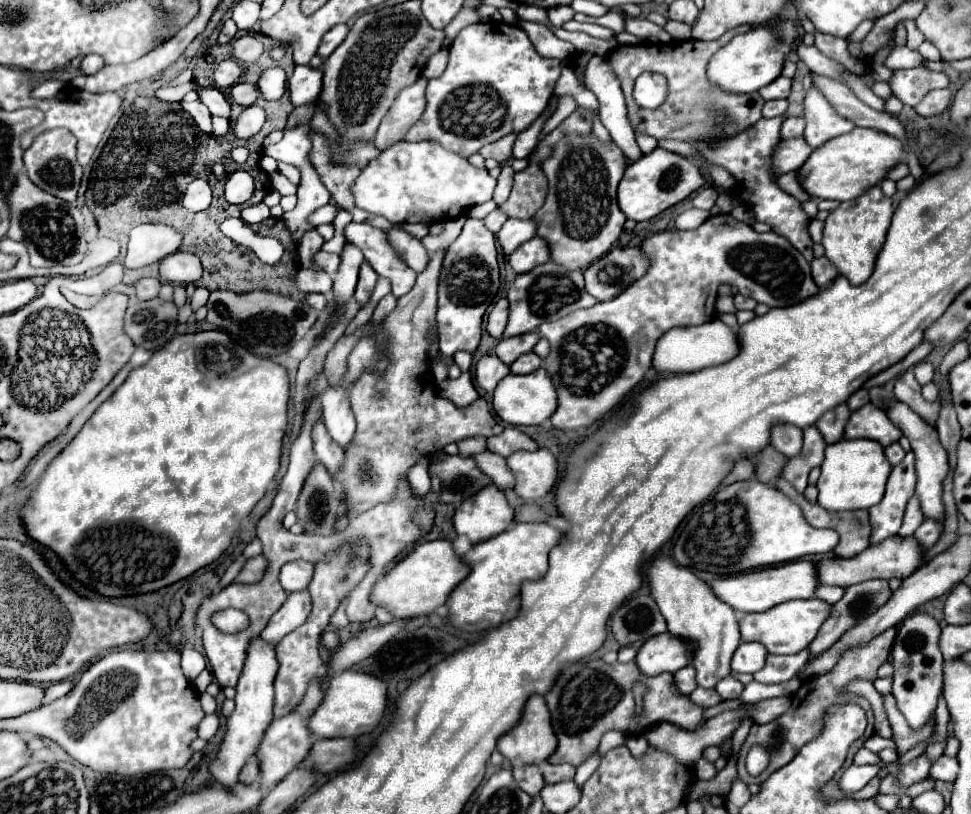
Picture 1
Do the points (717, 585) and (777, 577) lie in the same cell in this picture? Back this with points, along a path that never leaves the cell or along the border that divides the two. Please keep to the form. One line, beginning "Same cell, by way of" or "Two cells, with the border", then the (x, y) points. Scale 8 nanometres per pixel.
Same cell, by way of (766, 585)

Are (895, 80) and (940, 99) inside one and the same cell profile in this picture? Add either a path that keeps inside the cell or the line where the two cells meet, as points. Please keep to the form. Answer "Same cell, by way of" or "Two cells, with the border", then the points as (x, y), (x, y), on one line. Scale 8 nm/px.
Two cells, with the border (914, 107), (927, 95), (927, 92), (936, 89), (950, 88)

